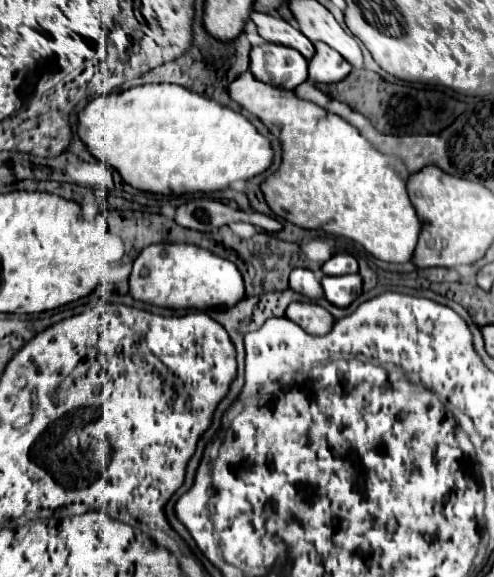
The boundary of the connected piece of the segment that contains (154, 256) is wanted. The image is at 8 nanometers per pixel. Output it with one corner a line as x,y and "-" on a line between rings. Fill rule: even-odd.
153,244
147,246
133,262
129,276
131,296
139,302
161,308
217,308
235,306
243,296
243,278
237,266
193,244

